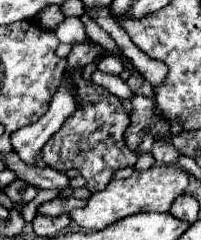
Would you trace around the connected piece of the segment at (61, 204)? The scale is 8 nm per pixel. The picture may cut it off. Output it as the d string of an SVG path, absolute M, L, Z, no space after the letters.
M55 198L49 202L43 202L41 206L37 206L37 214L45 214L45 216L59 216L59 214L69 214L73 208L83 208L85 200L81 198Z

